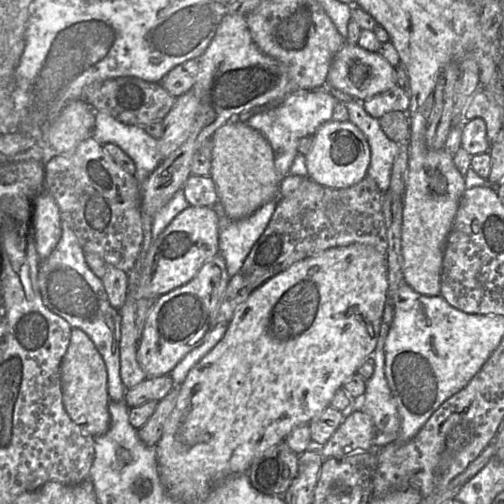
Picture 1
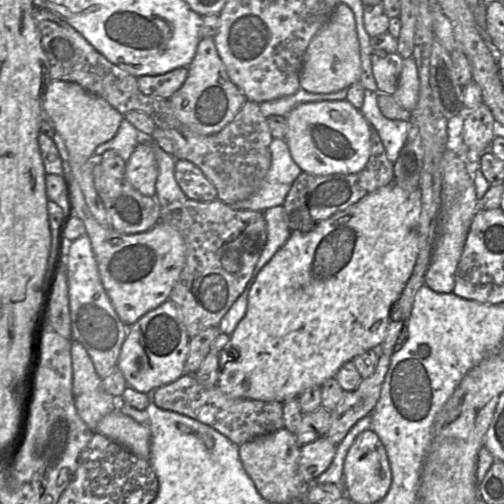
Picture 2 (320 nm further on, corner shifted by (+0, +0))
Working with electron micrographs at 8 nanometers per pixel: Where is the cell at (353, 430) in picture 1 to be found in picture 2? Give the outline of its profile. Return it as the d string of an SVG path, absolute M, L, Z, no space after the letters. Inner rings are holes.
M322 436L300 447L298 473L304 483L310 483L330 466L337 445Z

